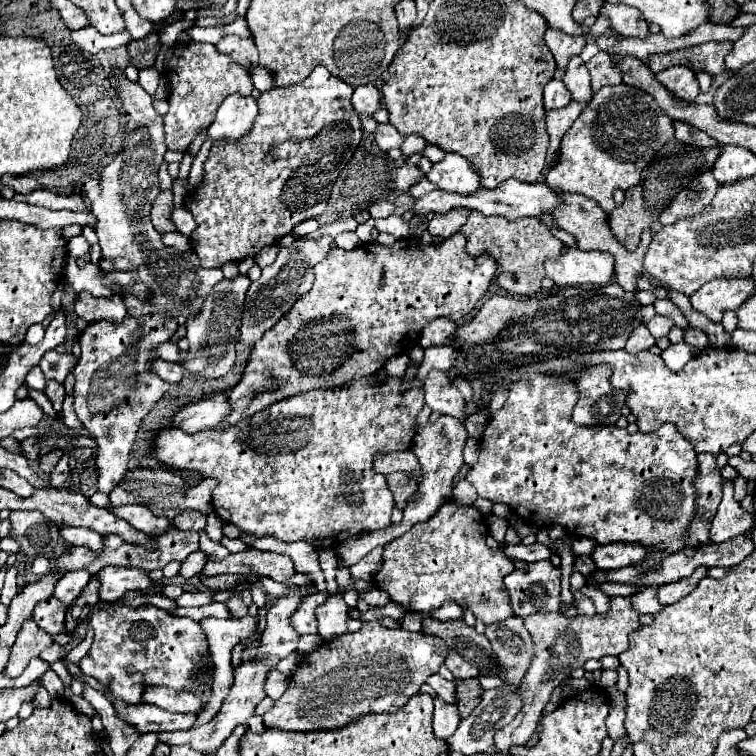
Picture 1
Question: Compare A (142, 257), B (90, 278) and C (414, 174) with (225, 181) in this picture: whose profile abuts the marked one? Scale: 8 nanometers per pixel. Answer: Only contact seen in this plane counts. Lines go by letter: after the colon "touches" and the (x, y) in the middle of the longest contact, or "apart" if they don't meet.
A: touches (202, 264)
B: apart
C: touches (395, 185)

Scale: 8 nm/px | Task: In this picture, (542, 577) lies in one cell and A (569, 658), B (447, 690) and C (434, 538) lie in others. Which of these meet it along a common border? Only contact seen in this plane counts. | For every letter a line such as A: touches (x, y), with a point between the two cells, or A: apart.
A: touches (542, 612)
B: apart
C: touches (508, 592)

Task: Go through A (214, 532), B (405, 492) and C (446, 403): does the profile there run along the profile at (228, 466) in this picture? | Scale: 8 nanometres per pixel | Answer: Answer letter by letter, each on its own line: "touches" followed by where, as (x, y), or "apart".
A: touches (219, 517)
B: touches (390, 491)
C: touches (423, 393)

